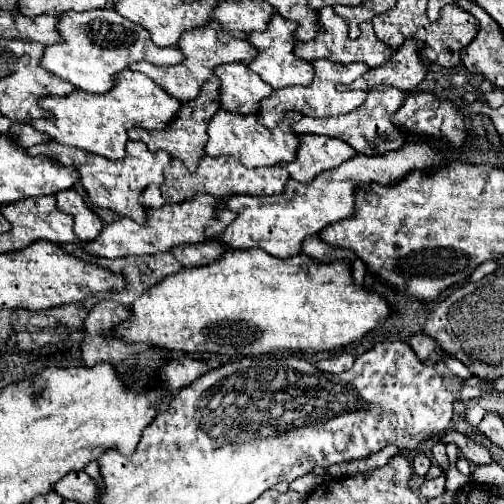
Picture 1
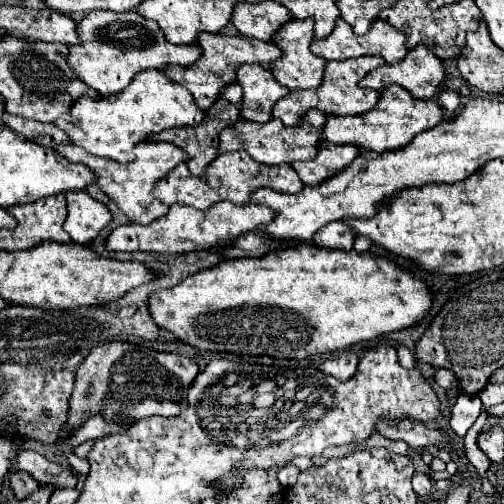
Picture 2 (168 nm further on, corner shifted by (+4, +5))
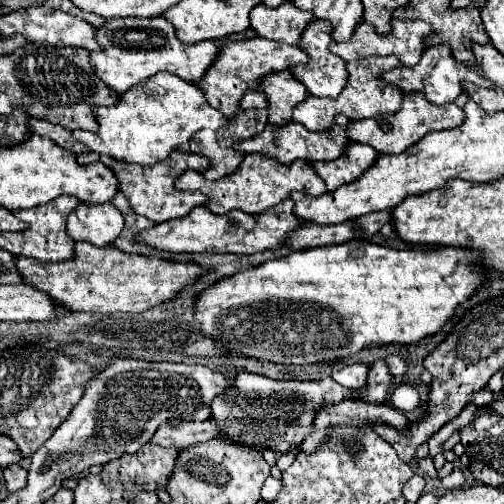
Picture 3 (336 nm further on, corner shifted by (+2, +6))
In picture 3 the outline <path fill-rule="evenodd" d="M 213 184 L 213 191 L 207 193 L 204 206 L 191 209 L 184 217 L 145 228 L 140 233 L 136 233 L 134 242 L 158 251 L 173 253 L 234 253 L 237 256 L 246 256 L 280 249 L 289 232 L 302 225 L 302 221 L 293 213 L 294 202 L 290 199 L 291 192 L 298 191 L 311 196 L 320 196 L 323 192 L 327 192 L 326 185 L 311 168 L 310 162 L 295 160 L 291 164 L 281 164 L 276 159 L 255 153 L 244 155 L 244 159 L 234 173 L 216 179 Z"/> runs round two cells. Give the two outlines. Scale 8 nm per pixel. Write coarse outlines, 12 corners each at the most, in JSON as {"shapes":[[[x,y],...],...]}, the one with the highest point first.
{"shapes":[[[244,155],[204,206],[263,213],[295,191],[327,192],[310,162]],[[292,199],[259,214],[198,206],[134,242],[173,253],[280,249],[302,225]]]}

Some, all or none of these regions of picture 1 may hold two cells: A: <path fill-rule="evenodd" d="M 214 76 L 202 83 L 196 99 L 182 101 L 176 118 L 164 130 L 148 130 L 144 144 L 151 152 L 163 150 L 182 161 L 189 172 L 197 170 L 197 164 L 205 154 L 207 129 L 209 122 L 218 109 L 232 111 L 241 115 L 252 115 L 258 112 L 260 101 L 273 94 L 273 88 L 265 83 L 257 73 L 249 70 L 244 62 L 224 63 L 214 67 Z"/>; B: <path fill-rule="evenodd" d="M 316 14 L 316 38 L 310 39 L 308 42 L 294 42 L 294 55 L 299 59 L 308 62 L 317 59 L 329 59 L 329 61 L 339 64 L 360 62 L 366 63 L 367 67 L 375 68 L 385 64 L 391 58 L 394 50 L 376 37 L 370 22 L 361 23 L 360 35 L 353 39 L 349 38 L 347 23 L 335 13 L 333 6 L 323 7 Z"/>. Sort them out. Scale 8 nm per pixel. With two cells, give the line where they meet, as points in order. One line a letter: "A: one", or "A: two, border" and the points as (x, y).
A: two, border (214, 75), (219, 81), (217, 90), (220, 107)
B: one

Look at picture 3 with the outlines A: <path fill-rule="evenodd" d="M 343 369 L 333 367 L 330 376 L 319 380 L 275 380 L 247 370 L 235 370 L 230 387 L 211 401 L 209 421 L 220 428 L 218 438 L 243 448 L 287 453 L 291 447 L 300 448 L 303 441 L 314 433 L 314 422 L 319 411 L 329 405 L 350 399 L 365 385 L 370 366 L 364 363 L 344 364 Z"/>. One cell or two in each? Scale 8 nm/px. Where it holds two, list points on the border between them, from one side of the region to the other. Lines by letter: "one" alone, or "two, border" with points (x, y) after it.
A: two, border (329, 376), (344, 387), (354, 391)

